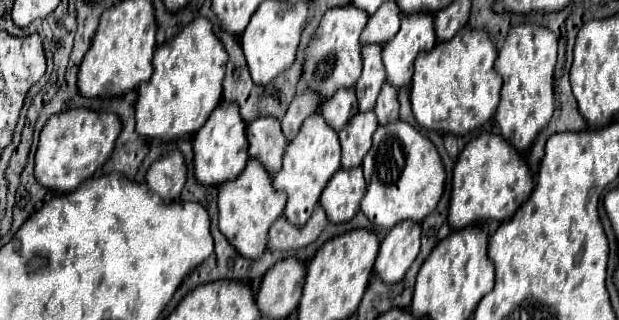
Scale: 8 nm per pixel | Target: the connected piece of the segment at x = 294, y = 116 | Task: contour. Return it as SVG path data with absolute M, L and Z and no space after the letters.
M305 92L305 94L297 94L297 96L293 98L293 102L291 102L291 106L289 106L287 114L285 114L285 118L281 120L281 124L283 124L283 134L285 134L287 142L291 142L291 140L297 136L297 132L299 132L303 120L305 120L307 116L315 114L317 108L319 108L319 98L317 98L317 94Z

